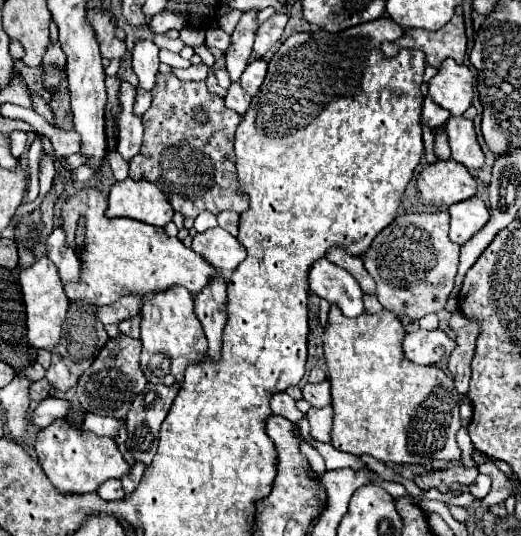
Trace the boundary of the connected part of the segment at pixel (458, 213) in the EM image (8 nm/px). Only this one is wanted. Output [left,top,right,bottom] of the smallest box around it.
[450,197,490,245]

